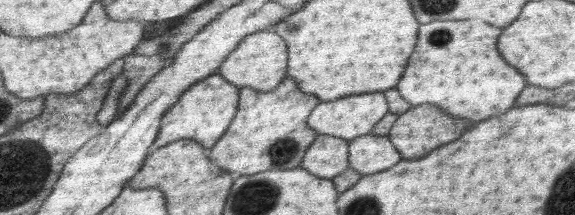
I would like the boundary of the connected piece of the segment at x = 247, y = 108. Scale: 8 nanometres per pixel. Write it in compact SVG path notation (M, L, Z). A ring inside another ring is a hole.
M292 78L284 79L269 92L241 87L237 113L224 135L206 154L222 169L238 175L254 175L260 171L270 171L274 167L294 169L300 165L306 150L318 135L308 126L307 119L320 103L317 95L300 90L298 82ZM266 159L272 159L272 165L266 165Z

